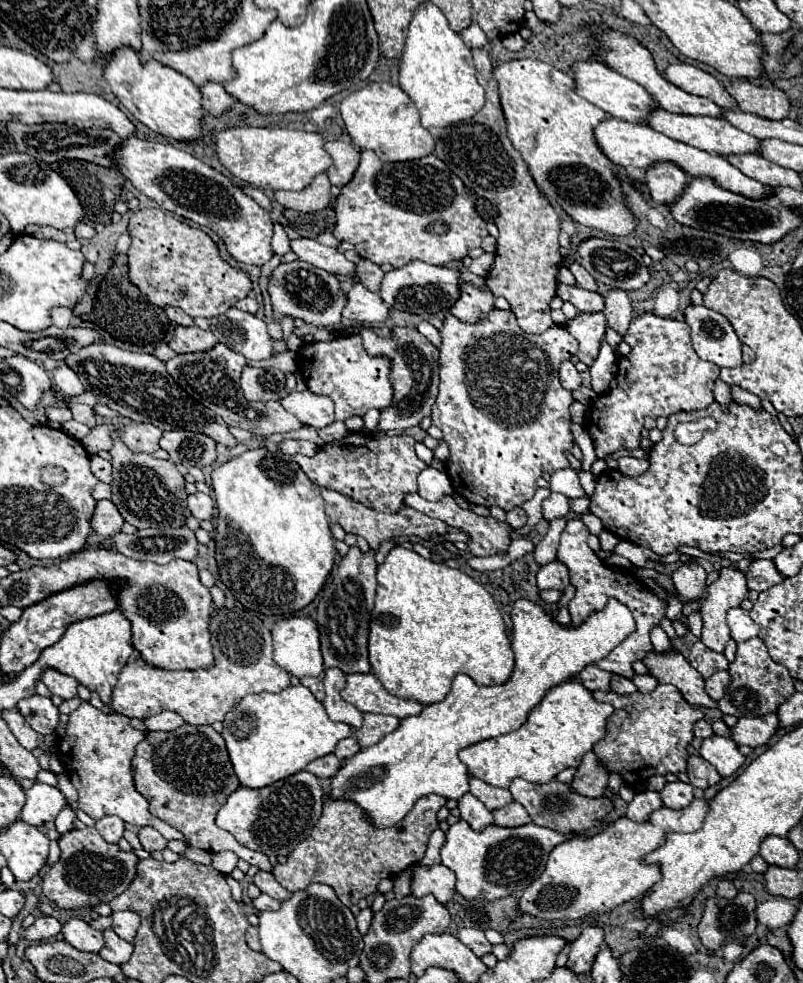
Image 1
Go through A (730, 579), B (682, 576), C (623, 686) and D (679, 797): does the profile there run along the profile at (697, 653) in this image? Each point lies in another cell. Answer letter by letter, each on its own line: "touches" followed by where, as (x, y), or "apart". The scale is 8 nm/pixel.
A: touches (708, 647)
B: apart
C: apart
D: apart

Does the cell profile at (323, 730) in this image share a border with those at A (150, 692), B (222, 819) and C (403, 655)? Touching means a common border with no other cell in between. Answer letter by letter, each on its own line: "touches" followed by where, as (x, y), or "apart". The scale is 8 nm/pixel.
A: touches (253, 693)
B: touches (272, 783)
C: apart

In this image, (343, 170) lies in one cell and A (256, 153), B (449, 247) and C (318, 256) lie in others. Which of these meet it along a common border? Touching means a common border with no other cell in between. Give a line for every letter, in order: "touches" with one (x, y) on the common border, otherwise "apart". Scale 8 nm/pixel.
A: touches (330, 156)
B: touches (354, 172)
C: apart

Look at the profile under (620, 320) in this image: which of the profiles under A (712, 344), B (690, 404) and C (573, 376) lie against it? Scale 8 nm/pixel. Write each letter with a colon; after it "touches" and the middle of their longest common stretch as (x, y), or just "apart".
A: apart
B: touches (629, 326)
C: apart

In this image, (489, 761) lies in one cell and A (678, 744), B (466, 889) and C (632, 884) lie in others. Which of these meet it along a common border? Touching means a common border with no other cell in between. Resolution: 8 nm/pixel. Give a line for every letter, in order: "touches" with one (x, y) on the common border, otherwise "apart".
A: touches (606, 720)
B: apart
C: apart

